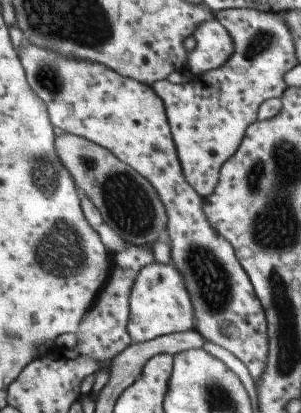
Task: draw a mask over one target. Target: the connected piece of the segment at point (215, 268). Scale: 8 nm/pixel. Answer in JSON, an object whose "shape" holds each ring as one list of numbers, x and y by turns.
{"shape":[[28,43,18,51,29,83,32,84,37,95,40,95,41,99,48,104,50,119,58,132,79,135,102,145,120,160,134,167,157,188,168,211,167,230,172,243,171,262,177,267,177,271,181,271,185,285,189,287,196,312,196,329,207,341,239,357,250,369,253,379,259,381,261,375,265,375,265,369,269,365,269,329,263,303,257,295,251,277,245,271,244,264,237,257,236,248,207,219,204,210,205,198,193,189,185,177,164,100,157,95,153,86,125,77,103,63,67,59,55,51,43,49,33,43]]}

